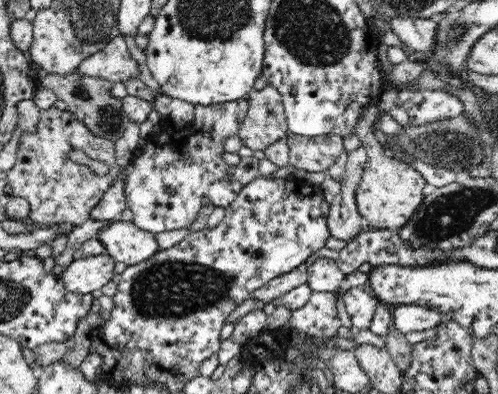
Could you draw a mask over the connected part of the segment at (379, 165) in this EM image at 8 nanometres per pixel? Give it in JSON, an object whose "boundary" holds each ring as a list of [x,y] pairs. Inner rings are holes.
{"boundary":[[[377,106],[366,108],[355,127],[355,135],[365,148],[367,160],[362,170],[361,180],[355,190],[355,203],[359,214],[365,219],[366,225],[377,226],[380,229],[397,230],[413,216],[413,212],[421,206],[423,186],[426,182],[423,176],[411,165],[387,156],[377,138],[371,132],[371,125],[377,112]]]}

